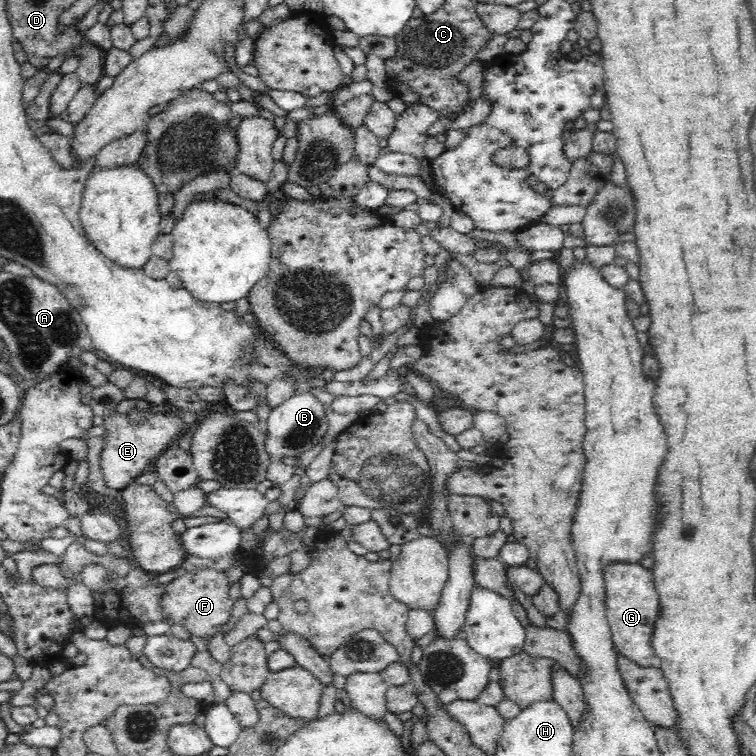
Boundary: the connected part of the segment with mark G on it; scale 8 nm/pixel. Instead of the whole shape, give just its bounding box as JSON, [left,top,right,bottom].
[603,562,659,667]

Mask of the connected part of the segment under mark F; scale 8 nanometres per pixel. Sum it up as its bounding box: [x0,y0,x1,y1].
[162,568,234,638]

